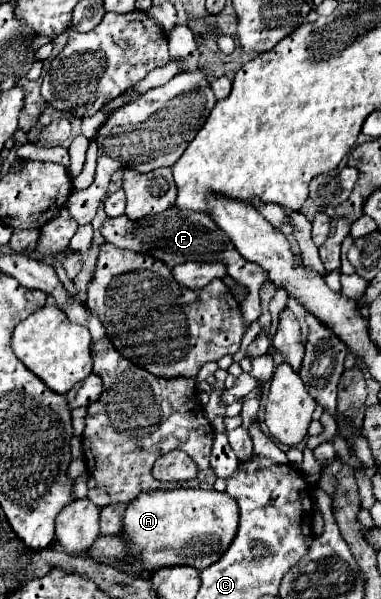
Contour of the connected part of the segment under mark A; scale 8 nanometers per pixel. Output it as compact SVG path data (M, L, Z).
M156 489L140 493L124 511L122 537L126 545L126 563L138 563L156 571L164 565L190 565L204 569L220 559L236 533L236 501L228 493L204 489Z

